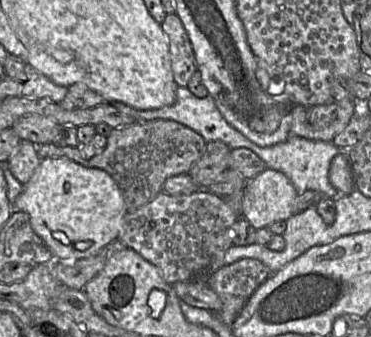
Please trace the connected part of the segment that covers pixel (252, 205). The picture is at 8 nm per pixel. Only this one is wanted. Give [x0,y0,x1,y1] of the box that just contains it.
[242,169,299,229]

